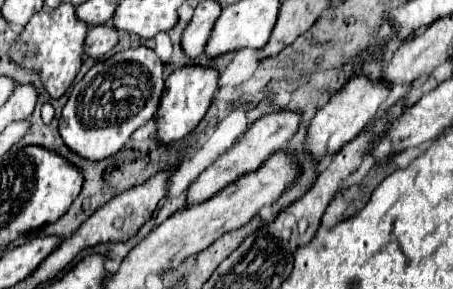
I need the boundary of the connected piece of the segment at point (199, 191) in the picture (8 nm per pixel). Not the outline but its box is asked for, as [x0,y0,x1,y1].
[187,112,299,206]

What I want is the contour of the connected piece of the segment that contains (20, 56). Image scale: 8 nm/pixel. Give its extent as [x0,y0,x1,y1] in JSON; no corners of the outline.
[7,4,87,100]

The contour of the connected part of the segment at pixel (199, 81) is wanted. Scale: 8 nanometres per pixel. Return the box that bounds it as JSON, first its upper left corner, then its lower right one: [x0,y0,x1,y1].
[155,66,219,144]

